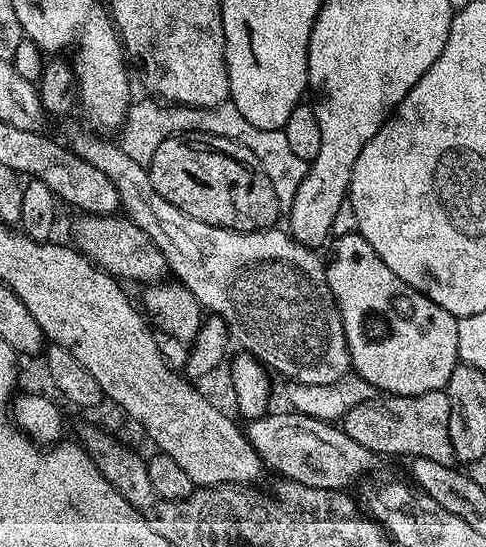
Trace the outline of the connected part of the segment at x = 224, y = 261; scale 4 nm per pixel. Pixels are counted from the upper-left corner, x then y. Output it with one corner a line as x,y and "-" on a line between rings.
84,131
85,133
77,133
73,137
73,142
71,142
71,148
74,153
80,155
84,161
87,163
91,163
91,167
97,167
99,171
103,171
103,175
107,175
107,179
111,179
111,183
115,185
115,191
119,193
119,199
121,200
121,209
123,210
124,216
128,217
130,221
135,223
135,227
139,227
145,234
147,235
147,239
151,239
151,243
155,243
155,247
159,247
159,251
163,251
163,255
165,256
165,264
167,266
168,272
170,274
174,273
176,280
180,282
180,284
187,286
187,288
191,291
191,295
195,295
195,299
198,303
201,304
202,310
208,311
212,316
221,317
227,323
227,327
229,328
229,336
232,338
234,342
237,341
241,344
240,348
244,350
244,352
248,353
249,356
257,358
258,361
261,362
262,365
265,366
266,369
272,371
274,374
282,373
285,376
285,379
289,381
298,381
299,383
335,383
339,379
343,379
350,372
351,366
349,363
349,348
347,347
347,339
345,338
345,332
343,331
343,319
337,314
337,304
335,303
335,299
333,298
333,292
331,291
331,287
327,283
327,275
325,274
325,266
326,262
324,260
321,261
316,257
314,250
307,245
300,245
293,236
291,236
284,228
274,227
272,229
256,229
255,231
251,231
250,233
240,233
239,231
231,231
230,229
224,229
223,227
215,227
214,225
208,225
207,223
203,223
199,219
191,219
191,215
187,215
183,211
179,211
179,207
175,207
171,203
167,203
167,199
163,199
163,195
159,195
159,191
155,191
155,187
151,183
151,179
149,178
149,170
144,165
140,165
139,163
135,163
135,159
131,159
126,155
123,150
121,150
120,144
113,143
111,145
109,140
102,139
100,136
94,135
92,132

